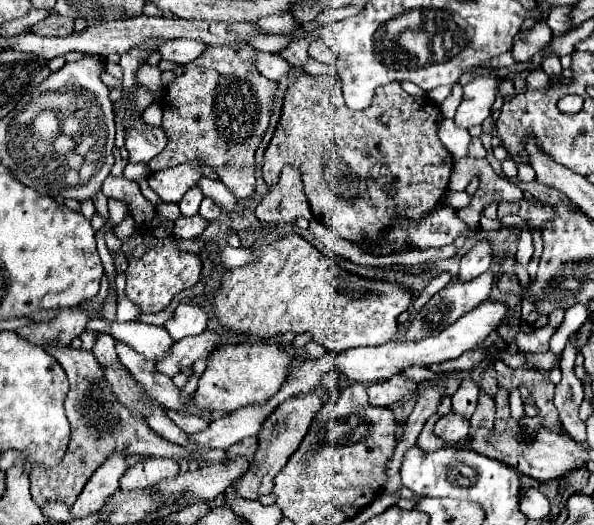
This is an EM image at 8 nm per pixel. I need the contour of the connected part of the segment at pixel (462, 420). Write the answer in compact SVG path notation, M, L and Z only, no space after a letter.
M450 411L448 415L440 417L436 421L436 427L434 427L434 433L450 443L450 445L458 445L458 443L464 443L468 437L470 437L470 419L464 417L462 413L456 413L456 411Z

